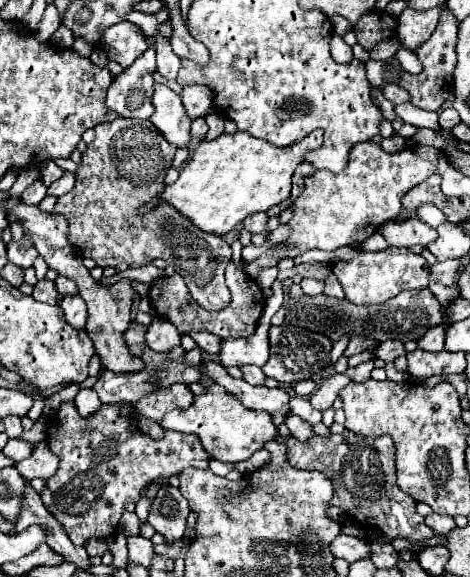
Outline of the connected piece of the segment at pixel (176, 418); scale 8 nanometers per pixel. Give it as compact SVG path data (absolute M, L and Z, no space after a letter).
M216 384L206 386L204 394L194 396L194 402L188 410L168 412L162 418L160 426L164 430L178 430L184 434L200 436L202 448L208 452L208 456L214 460L220 460L220 462L248 460L268 440L276 440L276 434L278 434L278 430L272 424L272 418L266 412L244 408L230 394L224 394L224 388L216 386Z

